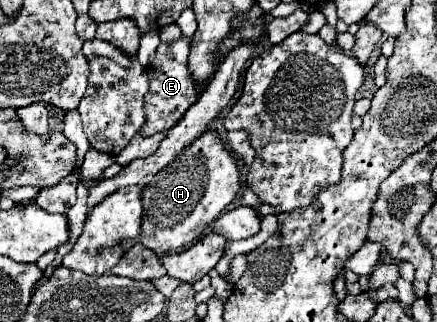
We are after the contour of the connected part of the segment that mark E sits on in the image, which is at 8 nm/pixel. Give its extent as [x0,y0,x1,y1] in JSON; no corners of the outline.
[140,37,206,137]

